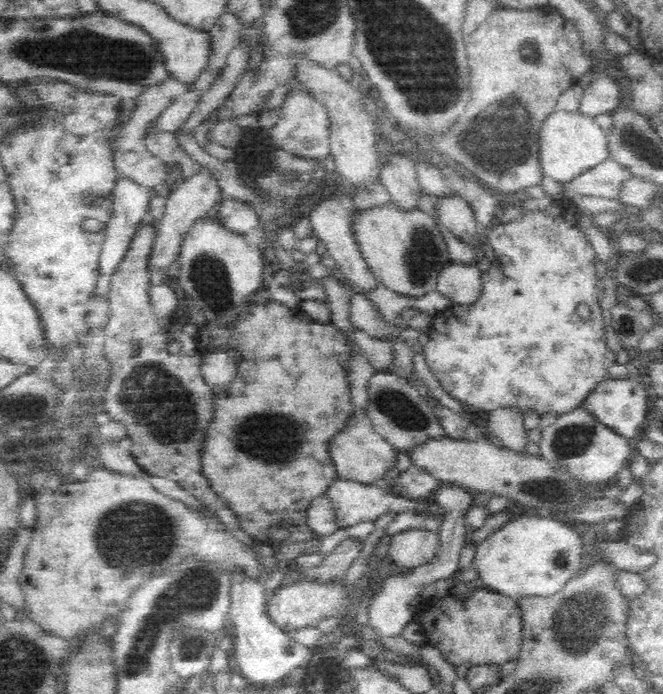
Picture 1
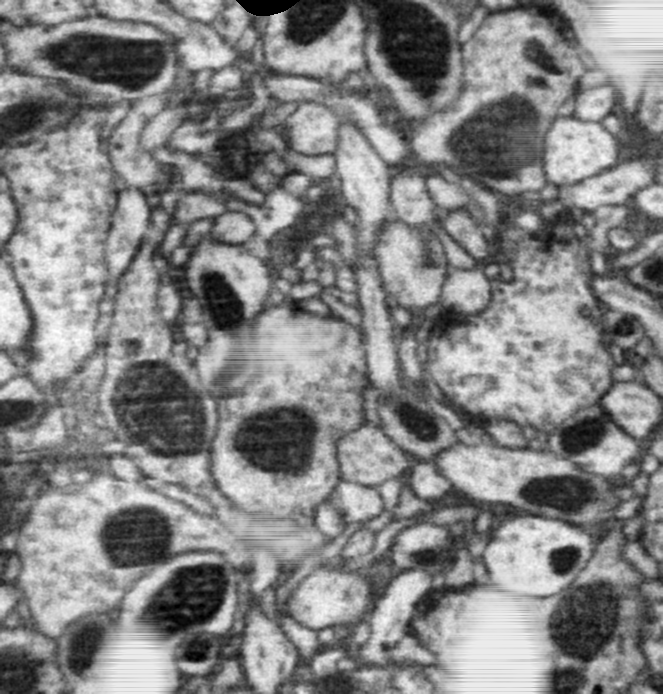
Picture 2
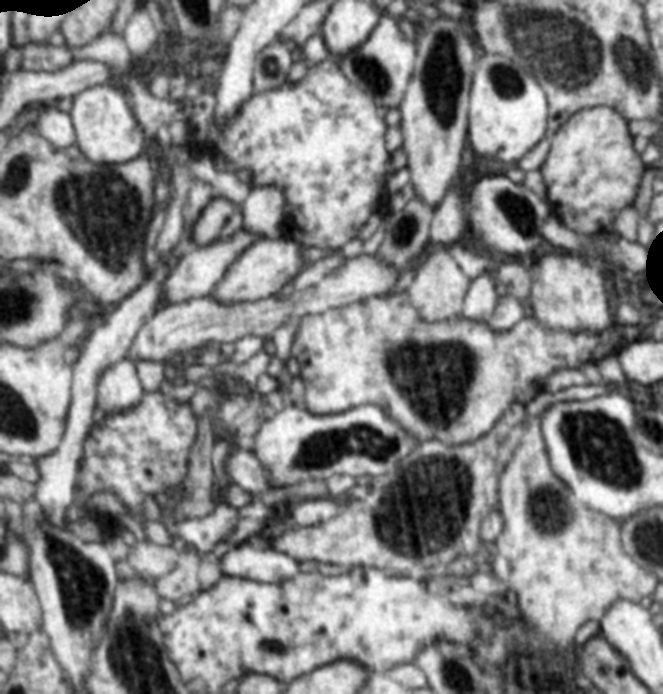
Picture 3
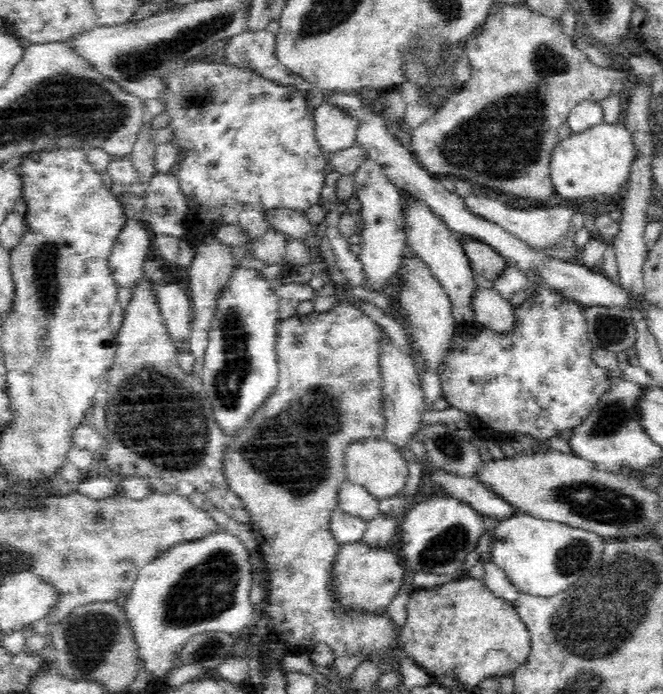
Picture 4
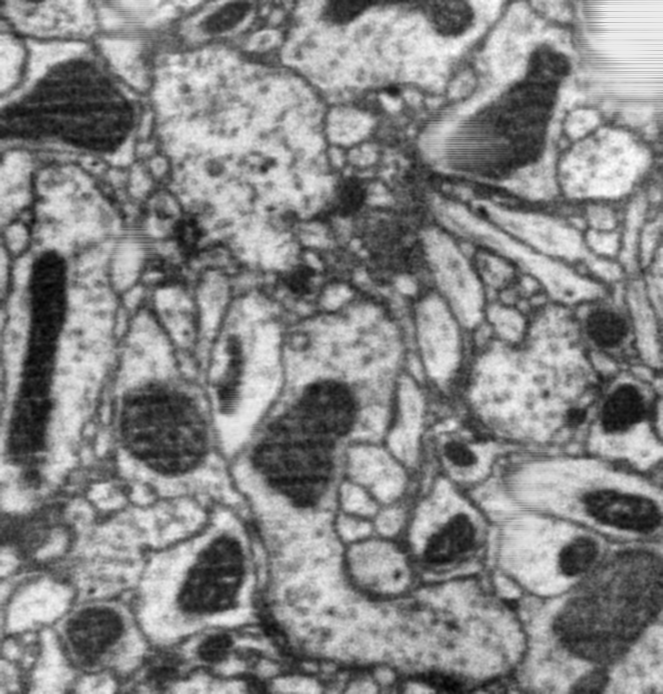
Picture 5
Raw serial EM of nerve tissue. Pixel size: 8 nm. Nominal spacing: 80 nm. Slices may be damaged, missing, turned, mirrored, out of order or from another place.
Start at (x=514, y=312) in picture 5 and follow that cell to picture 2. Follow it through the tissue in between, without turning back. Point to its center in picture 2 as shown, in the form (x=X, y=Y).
(x=468, y=291)

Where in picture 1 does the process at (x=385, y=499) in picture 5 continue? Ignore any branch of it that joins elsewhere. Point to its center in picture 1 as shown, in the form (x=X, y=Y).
(x=362, y=456)

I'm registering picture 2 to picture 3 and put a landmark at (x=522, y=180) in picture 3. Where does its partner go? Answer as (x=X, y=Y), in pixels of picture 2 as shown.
(x=468, y=560)

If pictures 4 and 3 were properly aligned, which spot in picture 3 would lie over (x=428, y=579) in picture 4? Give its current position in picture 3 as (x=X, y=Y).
(x=546, y=217)

